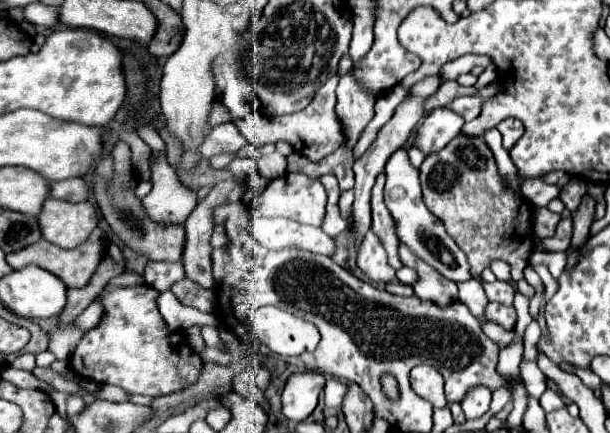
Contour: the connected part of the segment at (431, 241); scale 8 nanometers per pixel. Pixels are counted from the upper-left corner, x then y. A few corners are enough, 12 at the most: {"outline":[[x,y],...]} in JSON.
{"outline":[[400,147],[386,163],[384,199],[398,239],[454,283],[468,257],[426,209],[418,169]]}

